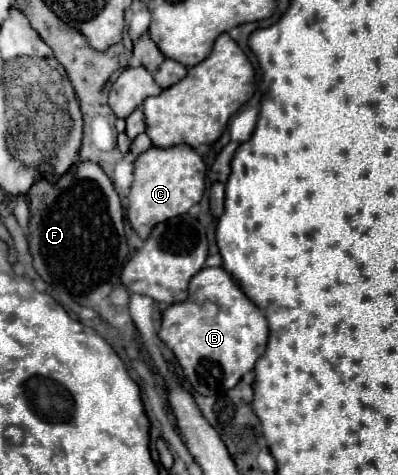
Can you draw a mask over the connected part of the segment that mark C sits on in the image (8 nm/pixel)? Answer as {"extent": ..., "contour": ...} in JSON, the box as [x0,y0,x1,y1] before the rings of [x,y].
{"extent":[128,146,206,240],"contour":[[[172,146],[172,148],[150,148],[140,154],[134,162],[134,182],[128,194],[128,220],[136,234],[146,240],[152,228],[164,220],[186,214],[194,204],[200,202],[204,194],[204,178],[206,164],[196,154],[196,150],[188,146]]]}

